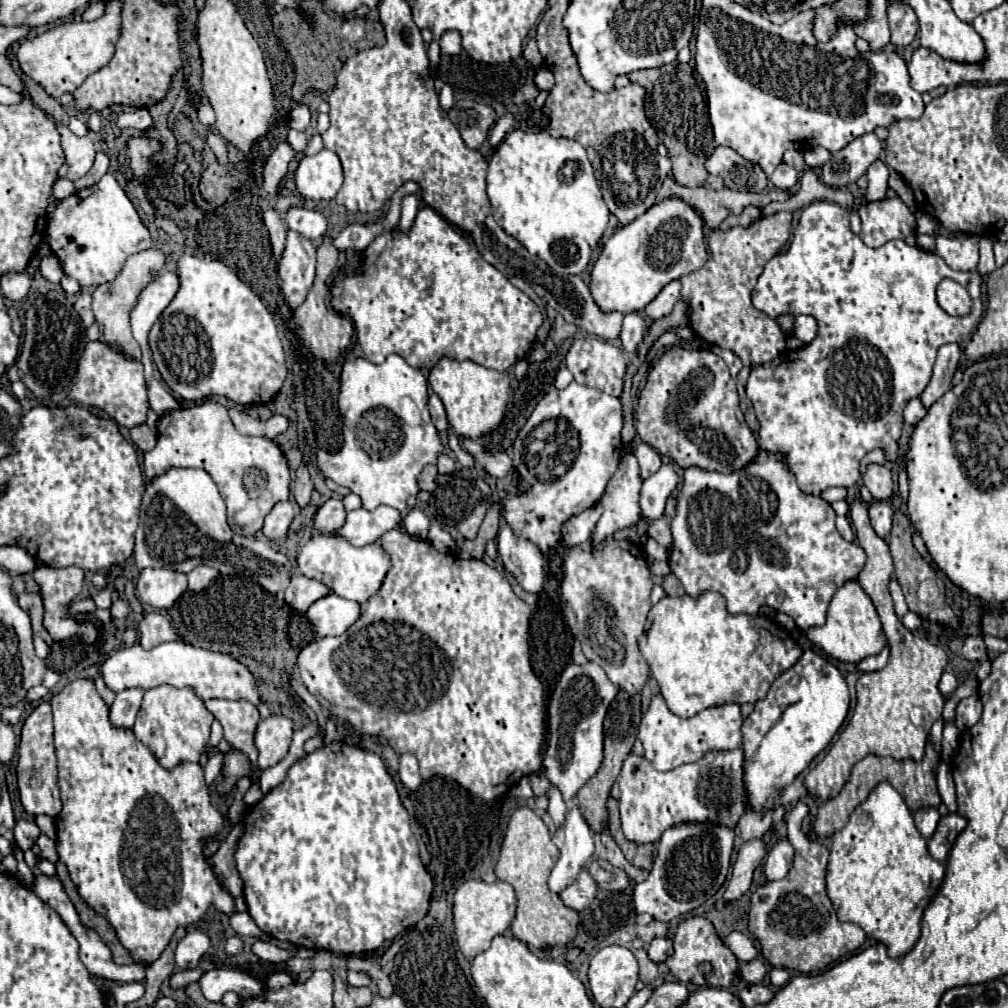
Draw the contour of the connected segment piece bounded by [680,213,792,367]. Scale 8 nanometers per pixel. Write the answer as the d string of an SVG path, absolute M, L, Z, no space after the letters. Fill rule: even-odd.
M776 213L754 221L750 227L714 231L708 239L712 255L706 265L680 279L682 297L688 301L690 327L695 335L712 345L730 349L746 367L762 365L786 351L786 337L776 320L752 305L750 293L766 261L786 245L790 227L792 213Z

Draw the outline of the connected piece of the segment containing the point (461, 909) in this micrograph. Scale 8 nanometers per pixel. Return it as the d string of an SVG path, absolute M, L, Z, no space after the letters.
M480 879L476 881L466 881L460 885L454 893L454 933L460 951L468 961L472 961L478 953L486 951L490 947L492 937L502 935L516 913L516 895L510 883L506 881L494 881L494 883L484 883Z

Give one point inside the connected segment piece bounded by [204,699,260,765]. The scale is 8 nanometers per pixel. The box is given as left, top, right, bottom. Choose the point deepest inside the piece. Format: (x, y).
(240, 718)

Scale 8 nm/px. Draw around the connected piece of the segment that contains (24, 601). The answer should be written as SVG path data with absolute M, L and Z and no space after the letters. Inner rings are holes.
M20 593L18 595L18 603L20 607L30 615L32 621L32 629L34 635L42 637L48 645L52 645L52 639L48 635L48 631L42 627L42 617L44 617L44 609L42 609L42 597L38 593Z

